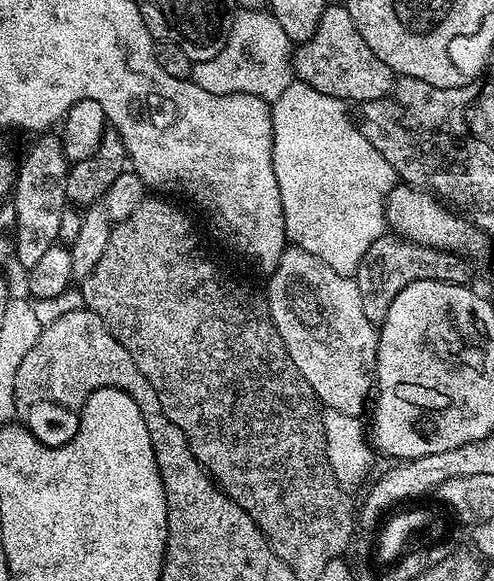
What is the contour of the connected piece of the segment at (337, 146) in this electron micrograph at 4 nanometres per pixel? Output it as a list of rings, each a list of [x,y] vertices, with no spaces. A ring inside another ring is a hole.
[[[293,79],[292,84],[286,86],[286,90],[282,90],[282,94],[278,94],[276,100],[271,101],[270,107],[272,109],[274,178],[278,178],[278,194],[282,198],[284,234],[287,243],[314,254],[314,258],[322,258],[322,262],[326,262],[326,266],[338,270],[338,274],[355,277],[358,262],[362,262],[362,254],[366,254],[366,250],[370,250],[370,242],[385,235],[384,203],[388,201],[390,190],[398,183],[396,171],[390,166],[390,162],[386,162],[386,158],[382,158],[382,154],[378,154],[378,150],[374,150],[374,146],[370,146],[370,142],[366,142],[364,135],[356,129],[353,117],[350,115],[349,105],[330,94],[322,94],[322,90],[314,90],[314,86],[310,86],[305,80]]]

